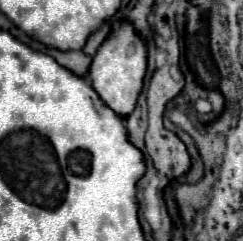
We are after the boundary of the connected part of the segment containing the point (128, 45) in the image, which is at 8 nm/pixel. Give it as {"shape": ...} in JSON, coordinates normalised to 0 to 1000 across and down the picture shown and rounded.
{"shape":[[[510,79],[486,120],[461,120],[461,137],[428,162],[428,178],[403,195],[387,253],[370,270],[370,336],[379,361],[403,378],[420,419],[469,452],[486,477],[535,477],[560,411],[584,378],[593,353],[593,311],[601,311],[601,270],[609,270],[609,220],[601,220],[601,170],[568,145],[551,120],[543,87]]]}

